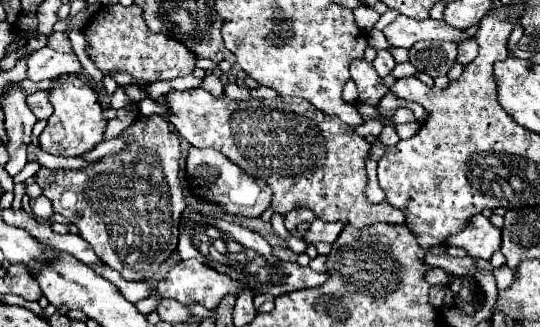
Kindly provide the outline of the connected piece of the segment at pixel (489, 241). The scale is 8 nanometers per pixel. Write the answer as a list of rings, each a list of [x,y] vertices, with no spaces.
[[[477,214],[471,218],[471,224],[463,232],[449,236],[447,244],[465,248],[469,256],[489,260],[493,252],[501,250],[501,230],[495,228],[489,218]]]

